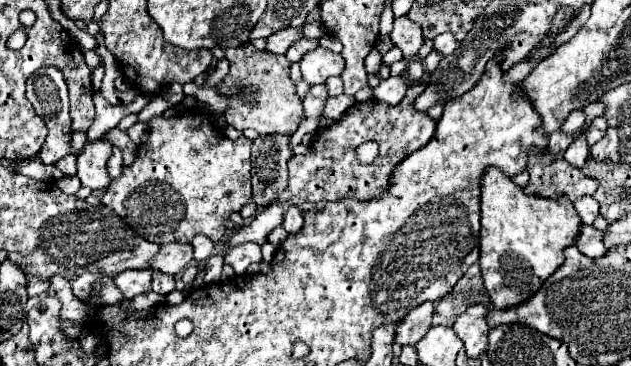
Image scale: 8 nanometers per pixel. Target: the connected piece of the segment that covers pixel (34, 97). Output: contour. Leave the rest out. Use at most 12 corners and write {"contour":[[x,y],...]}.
{"contour":[[56,67],[28,79],[26,97],[48,139],[38,157],[52,165],[70,153],[68,91]]}

